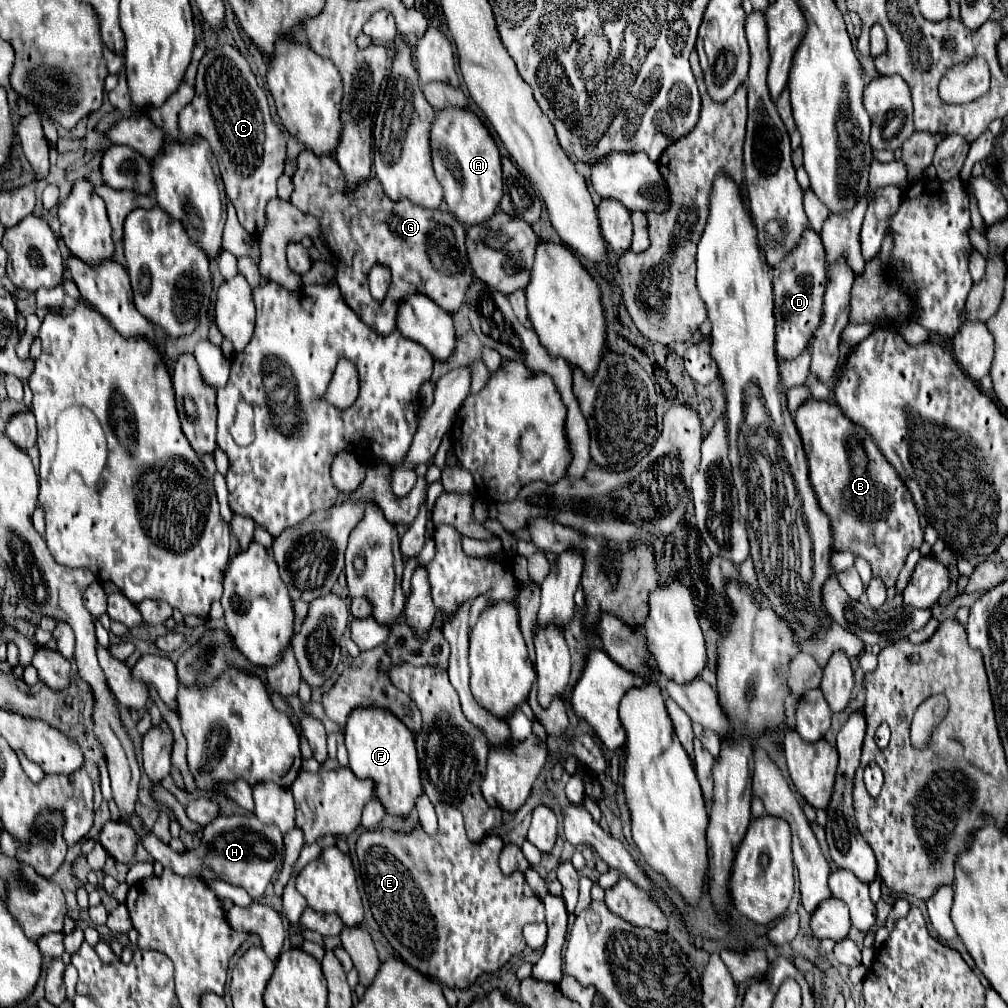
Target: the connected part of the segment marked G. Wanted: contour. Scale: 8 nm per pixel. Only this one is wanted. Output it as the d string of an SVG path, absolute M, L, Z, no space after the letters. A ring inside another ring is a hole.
M309 149L301 151L301 155L297 157L297 171L293 175L293 185L295 185L295 191L291 193L291 203L303 213L309 213L319 221L321 239L325 239L325 245L331 249L333 259L337 263L335 279L339 283L343 299L349 303L353 311L357 311L357 315L369 327L373 327L373 331L381 335L389 335L391 331L395 331L397 305L411 293L425 293L447 313L459 311L465 297L465 289L473 279L473 273L465 253L465 229L451 213L441 209L435 209L435 211L423 209L409 201L405 201L405 205L399 205L385 195L381 183L377 183L375 177L367 181L359 181L355 189L349 189L345 181L345 173L341 171L339 163L331 155L315 155ZM363 189L369 189L369 207L355 207L357 195ZM375 265L385 265L391 269L391 287L383 301L375 301L367 287L367 275Z

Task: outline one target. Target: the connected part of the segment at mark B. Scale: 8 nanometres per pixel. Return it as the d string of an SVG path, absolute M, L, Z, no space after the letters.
M807 399L795 411L795 425L805 447L811 487L819 499L819 507L825 511L833 527L835 549L847 551L855 557L865 557L873 565L873 575L881 577L887 587L893 587L899 571L905 565L907 555L913 549L919 549L923 543L923 529L919 527L917 507L909 489L899 479L895 469L887 463L869 433L863 427L851 423L835 403Z

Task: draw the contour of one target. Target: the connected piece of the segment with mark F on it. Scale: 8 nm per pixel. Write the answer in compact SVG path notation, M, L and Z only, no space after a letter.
M353 711L345 725L345 745L349 767L361 779L377 783L377 797L391 815L409 815L417 797L423 793L419 777L419 761L415 751L415 735L391 711Z

